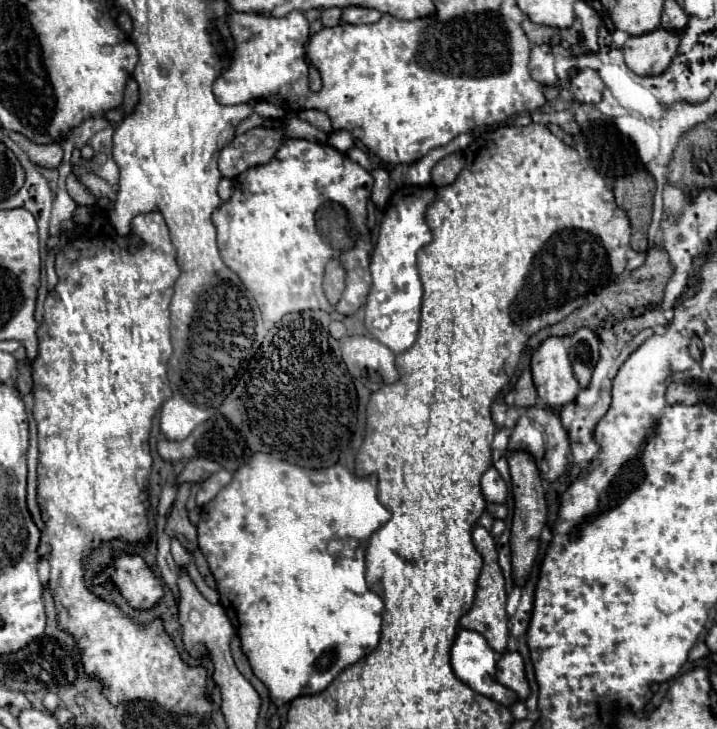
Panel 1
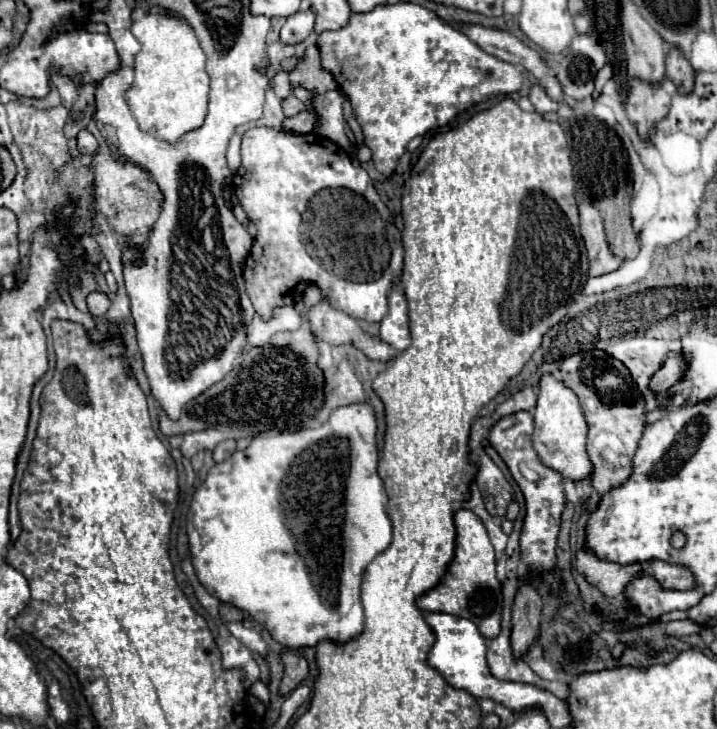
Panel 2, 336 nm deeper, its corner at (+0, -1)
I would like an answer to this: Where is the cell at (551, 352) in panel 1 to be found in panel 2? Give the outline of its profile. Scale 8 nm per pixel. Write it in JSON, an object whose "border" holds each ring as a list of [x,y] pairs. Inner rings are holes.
{"border":[[[545,374],[539,382],[539,400],[535,408],[535,432],[533,432],[533,448],[541,462],[559,472],[567,480],[585,480],[593,472],[593,464],[585,450],[587,440],[587,422],[583,418],[579,400],[575,398],[575,392],[563,382],[555,380],[551,374]]]}

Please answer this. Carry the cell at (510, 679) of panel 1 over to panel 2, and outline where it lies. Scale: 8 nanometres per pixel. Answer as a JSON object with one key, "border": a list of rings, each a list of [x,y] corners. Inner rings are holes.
{"border":[[[503,628],[497,638],[491,640],[487,648],[487,662],[491,666],[491,672],[499,680],[509,680],[509,682],[523,682],[523,684],[533,684],[537,688],[543,688],[547,692],[553,692],[557,698],[565,700],[567,698],[567,684],[559,680],[543,680],[539,678],[523,660],[515,658],[511,652],[511,642],[509,642],[511,630]]]}

